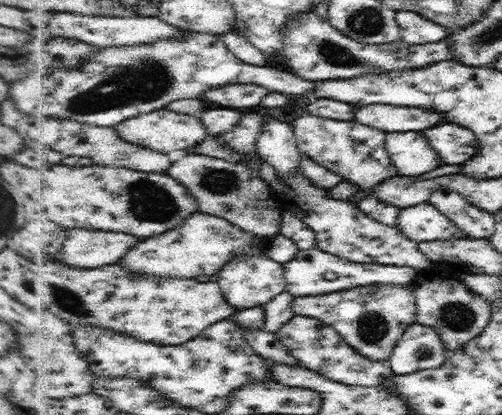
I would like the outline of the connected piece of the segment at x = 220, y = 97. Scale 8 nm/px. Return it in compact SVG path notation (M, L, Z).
M255 83L227 84L206 92L204 99L216 106L250 111L251 108L262 105L271 92L270 88Z

